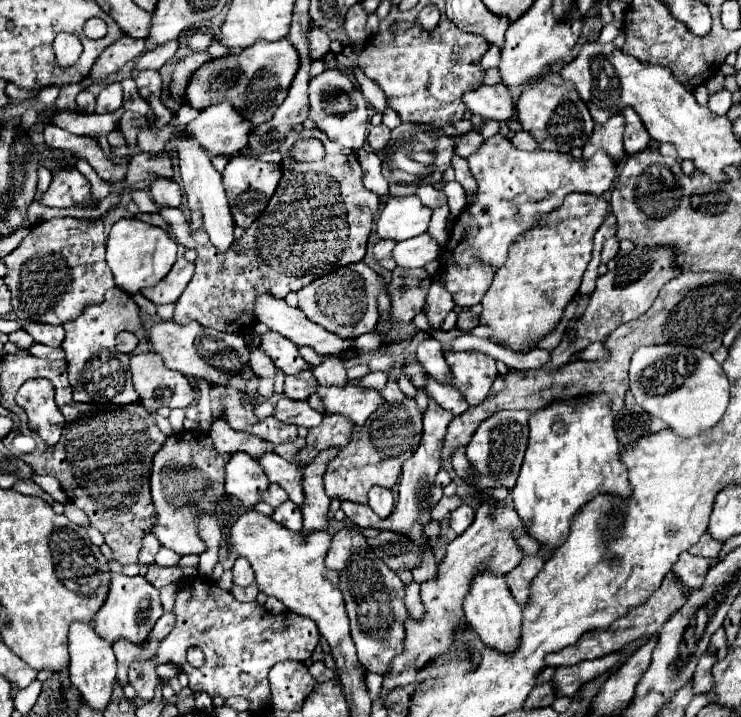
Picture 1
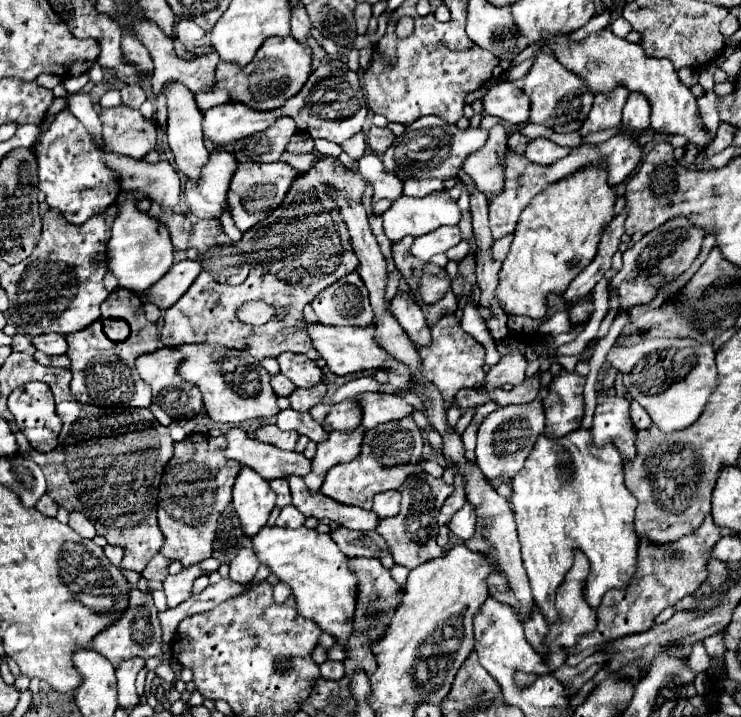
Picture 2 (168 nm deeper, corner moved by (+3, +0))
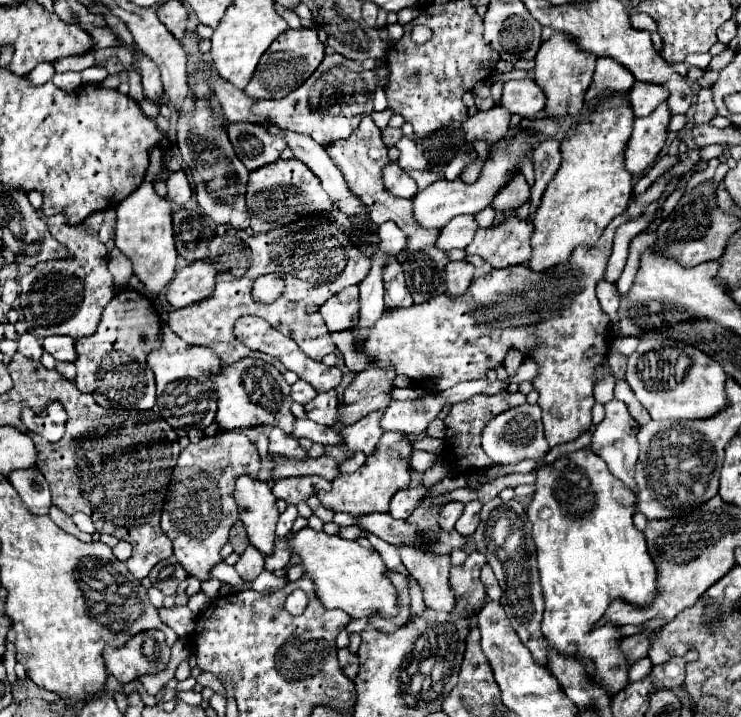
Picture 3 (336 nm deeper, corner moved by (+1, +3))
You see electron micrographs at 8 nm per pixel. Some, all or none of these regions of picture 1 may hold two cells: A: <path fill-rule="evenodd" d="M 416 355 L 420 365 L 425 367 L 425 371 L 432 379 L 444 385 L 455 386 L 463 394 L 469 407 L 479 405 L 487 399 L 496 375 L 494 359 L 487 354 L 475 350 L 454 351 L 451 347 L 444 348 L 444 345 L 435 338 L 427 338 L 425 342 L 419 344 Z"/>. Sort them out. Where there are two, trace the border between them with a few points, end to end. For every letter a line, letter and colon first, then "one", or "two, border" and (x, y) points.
A: two, border (444, 348), (443, 355), (449, 371), (447, 377), (449, 383)

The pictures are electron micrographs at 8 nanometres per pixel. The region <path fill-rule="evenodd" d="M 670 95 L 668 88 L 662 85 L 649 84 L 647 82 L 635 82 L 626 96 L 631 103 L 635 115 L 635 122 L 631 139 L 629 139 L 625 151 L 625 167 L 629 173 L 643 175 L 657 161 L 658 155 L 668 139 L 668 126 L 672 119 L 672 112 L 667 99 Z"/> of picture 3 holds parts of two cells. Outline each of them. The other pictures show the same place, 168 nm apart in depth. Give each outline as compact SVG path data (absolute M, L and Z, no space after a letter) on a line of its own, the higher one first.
M635 82L626 96L631 103L635 118L652 113L660 103L667 101L670 95L668 88L647 82Z
M663 101L652 113L635 118L625 151L625 167L629 173L643 175L657 161L668 139L672 115L668 102Z

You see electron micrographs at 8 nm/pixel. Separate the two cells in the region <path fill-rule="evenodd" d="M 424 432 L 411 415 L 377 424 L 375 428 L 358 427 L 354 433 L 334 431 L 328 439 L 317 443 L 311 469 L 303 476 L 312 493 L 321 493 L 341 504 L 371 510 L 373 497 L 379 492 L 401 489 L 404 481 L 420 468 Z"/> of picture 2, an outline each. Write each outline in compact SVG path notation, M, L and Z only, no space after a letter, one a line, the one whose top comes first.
M411 415L365 429L360 454L356 458L329 468L319 493L341 504L371 510L375 494L400 490L404 481L417 473L422 462L424 443L424 432L416 426Z
M358 427L354 433L334 431L329 433L328 439L317 443L316 455L311 459L311 469L303 476L304 483L312 493L319 493L329 468L360 454L364 432L364 427Z

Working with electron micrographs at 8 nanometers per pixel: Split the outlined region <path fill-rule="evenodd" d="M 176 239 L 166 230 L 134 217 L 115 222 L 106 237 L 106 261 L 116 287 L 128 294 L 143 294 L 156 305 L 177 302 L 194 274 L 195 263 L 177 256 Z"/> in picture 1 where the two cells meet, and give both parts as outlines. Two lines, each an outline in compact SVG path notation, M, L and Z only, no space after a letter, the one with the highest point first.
M134 217L115 222L106 237L106 261L115 279L116 287L128 294L137 294L143 288L154 286L171 271L178 259L176 239L166 230L152 226Z
M184 257L176 259L171 271L167 276L157 282L154 286L148 286L140 290L147 300L156 305L171 304L177 302L179 296L185 291L185 287L191 281L194 274L195 263L186 260Z

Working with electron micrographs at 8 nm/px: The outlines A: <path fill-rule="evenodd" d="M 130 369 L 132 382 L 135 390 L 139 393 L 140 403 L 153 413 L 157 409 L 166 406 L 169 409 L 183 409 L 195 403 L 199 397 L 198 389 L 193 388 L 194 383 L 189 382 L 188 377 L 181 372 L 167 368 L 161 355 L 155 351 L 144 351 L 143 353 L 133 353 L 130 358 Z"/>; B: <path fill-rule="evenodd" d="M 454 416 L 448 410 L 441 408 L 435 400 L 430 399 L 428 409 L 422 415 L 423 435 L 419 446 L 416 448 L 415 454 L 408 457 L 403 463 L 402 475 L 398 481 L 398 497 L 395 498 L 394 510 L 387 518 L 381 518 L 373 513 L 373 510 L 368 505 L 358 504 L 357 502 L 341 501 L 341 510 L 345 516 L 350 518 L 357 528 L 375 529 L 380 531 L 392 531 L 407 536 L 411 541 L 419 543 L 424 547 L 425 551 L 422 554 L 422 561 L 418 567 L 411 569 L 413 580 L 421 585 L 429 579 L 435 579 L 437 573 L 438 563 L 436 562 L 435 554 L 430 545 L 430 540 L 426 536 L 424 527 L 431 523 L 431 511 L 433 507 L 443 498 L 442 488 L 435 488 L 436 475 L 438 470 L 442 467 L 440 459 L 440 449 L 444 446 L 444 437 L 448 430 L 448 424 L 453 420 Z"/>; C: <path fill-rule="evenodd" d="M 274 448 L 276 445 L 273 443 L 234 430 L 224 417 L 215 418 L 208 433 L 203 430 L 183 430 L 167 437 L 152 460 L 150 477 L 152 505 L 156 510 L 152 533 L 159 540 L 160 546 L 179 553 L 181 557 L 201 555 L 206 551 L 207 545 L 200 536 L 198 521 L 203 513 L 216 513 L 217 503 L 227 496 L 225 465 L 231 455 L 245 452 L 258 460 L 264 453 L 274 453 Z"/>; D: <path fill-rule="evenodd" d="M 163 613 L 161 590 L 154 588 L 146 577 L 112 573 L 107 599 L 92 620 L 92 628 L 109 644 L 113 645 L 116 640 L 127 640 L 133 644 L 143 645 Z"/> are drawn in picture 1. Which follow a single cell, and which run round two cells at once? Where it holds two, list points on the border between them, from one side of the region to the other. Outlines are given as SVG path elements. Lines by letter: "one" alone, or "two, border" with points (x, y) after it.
A: one
B: one
C: two, border (208, 433), (207, 435), (213, 441), (214, 447), (219, 452), (230, 455)
D: one

